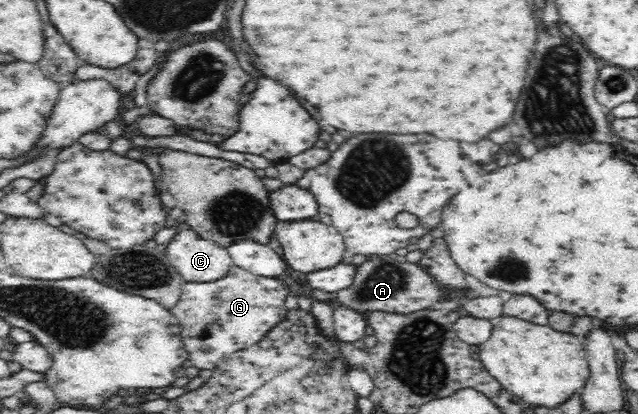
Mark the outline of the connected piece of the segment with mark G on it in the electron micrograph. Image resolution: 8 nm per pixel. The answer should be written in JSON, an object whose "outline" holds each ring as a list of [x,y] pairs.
{"outline":[[[233,265],[224,278],[214,282],[182,283],[178,304],[176,308],[172,308],[172,314],[178,318],[178,324],[182,328],[182,341],[192,366],[202,370],[216,368],[216,364],[224,357],[260,343],[288,317],[290,311],[286,302],[292,295],[292,289],[283,279],[254,276],[236,265]]]}

